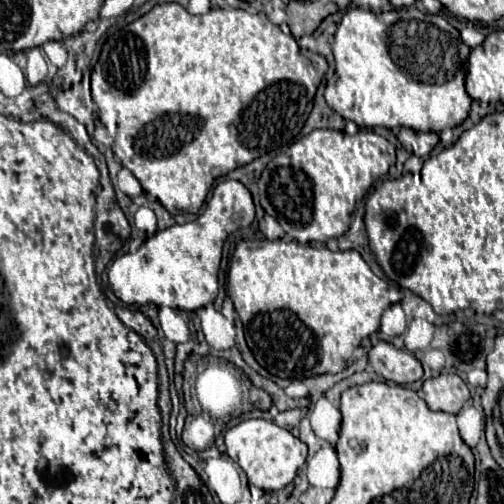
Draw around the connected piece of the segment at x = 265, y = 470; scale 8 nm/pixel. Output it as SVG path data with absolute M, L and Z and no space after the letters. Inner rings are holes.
M248 419L234 425L226 433L224 441L226 453L244 469L244 473L248 475L248 483L264 491L276 491L292 483L308 455L306 445L298 437L294 437L288 429L282 429L266 419Z

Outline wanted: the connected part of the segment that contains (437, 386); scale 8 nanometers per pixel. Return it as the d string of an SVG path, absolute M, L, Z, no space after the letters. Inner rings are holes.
M442 373L434 379L426 379L422 386L423 399L432 411L458 413L470 399L466 383L456 373Z

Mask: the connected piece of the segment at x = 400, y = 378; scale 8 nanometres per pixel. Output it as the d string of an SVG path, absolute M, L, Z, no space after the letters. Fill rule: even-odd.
M380 341L370 349L368 363L386 381L394 381L398 385L414 383L424 375L420 361L410 351L396 349L386 341Z

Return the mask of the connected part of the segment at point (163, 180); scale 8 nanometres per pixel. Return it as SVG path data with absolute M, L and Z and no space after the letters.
M162 3L154 5L146 15L130 23L128 27L112 33L106 43L102 45L98 63L94 65L91 73L91 93L94 103L98 105L98 115L104 127L114 137L112 151L122 161L126 169L134 173L134 177L140 181L142 189L150 195L154 195L172 215L176 213L198 213L202 203L206 201L206 195L214 183L216 177L226 175L228 171L242 167L256 157L262 157L274 149L290 145L300 129L304 127L304 121L308 119L312 111L312 101L316 87L320 85L322 77L328 71L328 63L322 55L310 53L308 49L300 49L288 24L285 21L286 6L284 9L270 9L268 13L248 13L242 9L212 9L206 15L190 15L182 5L178 3Z

